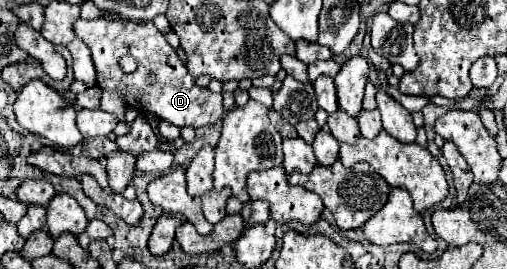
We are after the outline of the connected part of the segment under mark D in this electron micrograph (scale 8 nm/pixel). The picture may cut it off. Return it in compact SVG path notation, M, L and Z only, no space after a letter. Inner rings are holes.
M95 19L75 23L75 33L87 43L93 55L93 63L97 69L97 85L101 89L117 89L125 95L127 105L135 107L141 113L153 113L163 121L169 121L179 127L203 127L215 125L223 117L221 95L211 93L207 87L199 87L195 77L189 73L185 63L177 57L175 49L165 41L163 33L155 29L153 23L143 21L125 21L125 19ZM123 55L133 55L137 61L137 69L133 73L125 73L119 67L119 59Z

